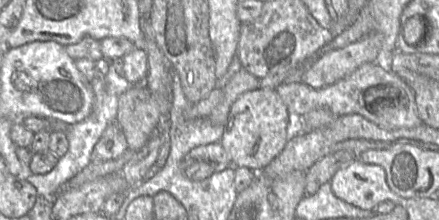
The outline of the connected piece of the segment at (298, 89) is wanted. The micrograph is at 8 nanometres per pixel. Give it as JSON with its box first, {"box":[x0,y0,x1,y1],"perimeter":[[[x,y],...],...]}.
{"box":[275,61,423,129],"perimeter":[[[387,61],[364,63],[336,83],[320,89],[311,88],[302,82],[291,82],[283,83],[275,90],[292,118],[314,109],[326,108],[335,117],[359,114],[384,129],[413,128],[423,123],[417,113],[413,91],[389,69]]]}

